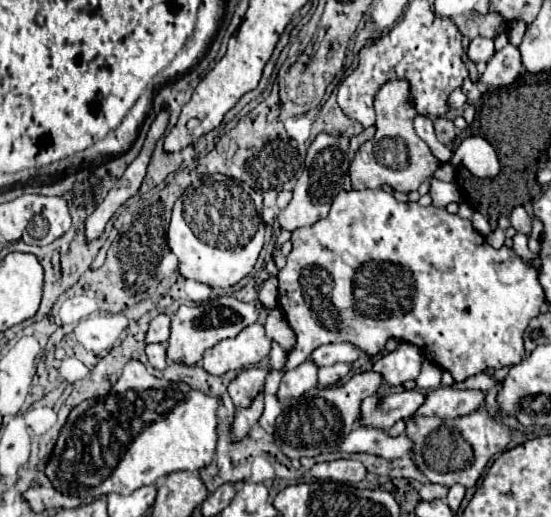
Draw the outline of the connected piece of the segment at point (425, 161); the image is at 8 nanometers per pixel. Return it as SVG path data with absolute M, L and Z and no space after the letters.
M387 82L385 86L379 88L375 96L375 112L377 112L377 132L375 136L365 142L351 166L351 182L355 188L381 188L383 184L389 184L393 190L399 192L411 192L417 190L425 180L429 180L435 170L441 166L441 162L433 156L431 148L415 134L413 130L413 118L415 118L415 108L411 106L409 100L409 86L407 82Z

